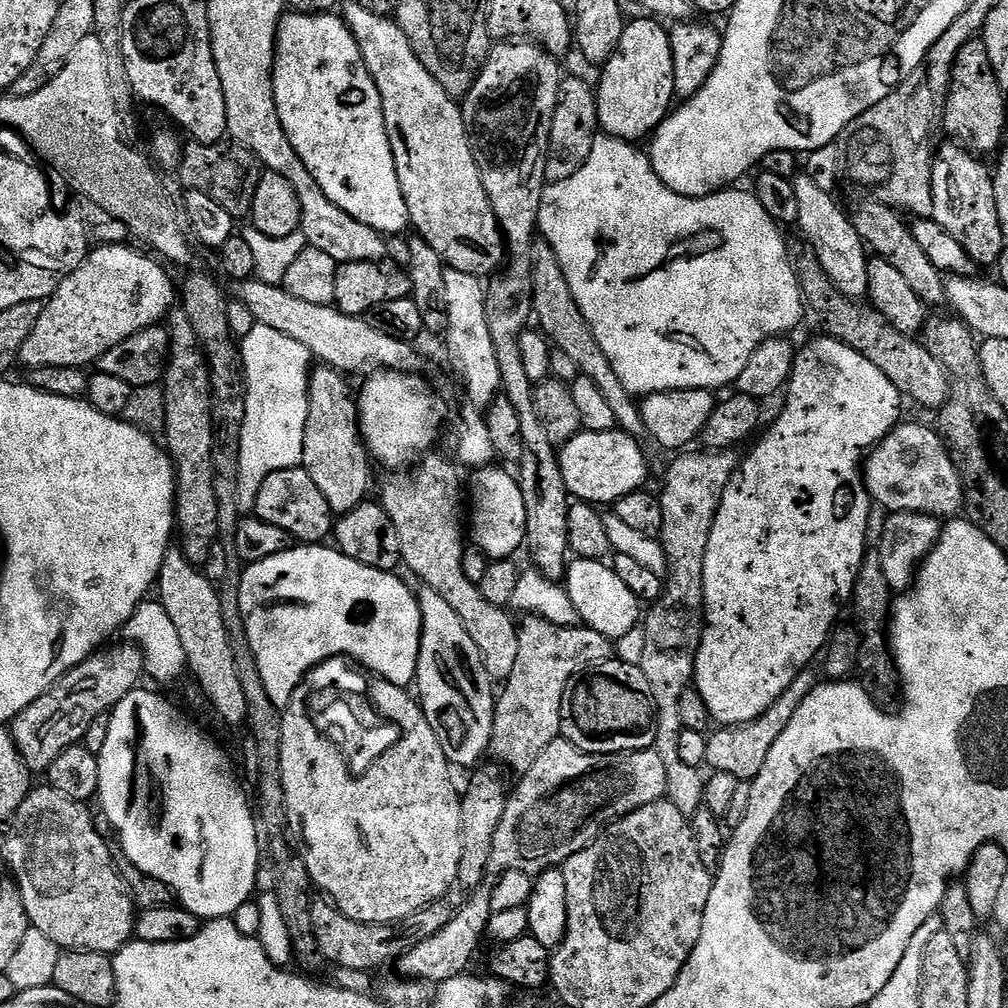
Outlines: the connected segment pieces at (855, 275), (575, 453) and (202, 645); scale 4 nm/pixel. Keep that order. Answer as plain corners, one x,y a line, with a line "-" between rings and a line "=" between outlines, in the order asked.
805,174
795,177
794,194
798,194
799,231
804,231
804,236
808,239
807,247
818,258
830,282
834,282
842,294
853,298
867,297
870,252
852,225
852,216
840,209
835,195
819,189
=
619,430
610,432
585,432
581,431
570,442
566,442
558,452
560,457
560,470
562,482
566,484
569,497
593,506
600,504
615,505
626,494
641,491
648,480
648,462
640,450
641,444
635,437
=
169,550
164,553
164,561
160,567
158,581
158,599
160,605
170,614
170,622
178,629
178,638
182,641
182,650
186,650
187,671
192,672
194,679
200,683
200,692
208,699
212,712
224,724
236,728
247,721
246,694
242,691
242,682
238,679
238,669
234,666
234,653
230,651
230,634
226,634
226,626
222,622
222,602
217,585
209,582
208,577
197,565
190,563
183,552

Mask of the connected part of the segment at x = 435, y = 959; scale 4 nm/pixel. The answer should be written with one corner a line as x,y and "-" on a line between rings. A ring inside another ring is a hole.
481,886
469,896
462,910
458,910
454,922
449,922
445,928
438,930
434,938
426,938
426,942
418,942
418,946
402,954
395,961
394,968
401,972
399,975
405,980
427,982
432,986
439,986
450,978
465,975
469,971
468,963
475,958
480,943
485,943
492,914
492,889

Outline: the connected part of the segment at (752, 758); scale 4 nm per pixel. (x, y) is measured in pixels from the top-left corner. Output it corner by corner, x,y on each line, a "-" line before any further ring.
812,670
802,671
798,674
798,678
794,678
794,682
790,682
790,686
786,690
782,690
782,698
778,698
778,702
774,702
774,706
770,706
770,710
763,712
757,720
752,720
749,724
724,726
716,730
720,731
716,733
713,731
708,736
706,746
707,767
712,772
730,774
735,780
741,782
755,780
762,770
762,766
766,766
766,757
770,754
774,742
778,742
782,730
786,730
786,726
790,726
790,718
794,718
798,706
802,706
802,702
806,702
806,694
814,691
817,683
818,677
812,673

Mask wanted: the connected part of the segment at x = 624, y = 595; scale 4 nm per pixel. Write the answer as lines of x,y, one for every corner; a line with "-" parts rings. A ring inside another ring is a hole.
573,559
564,574
562,587
568,591
570,602
574,602
574,610
578,610
583,627
598,630
598,634
607,636
613,642
619,642
623,636
630,635
635,628
637,631
642,620
642,605
622,583
622,578
618,578
611,563

